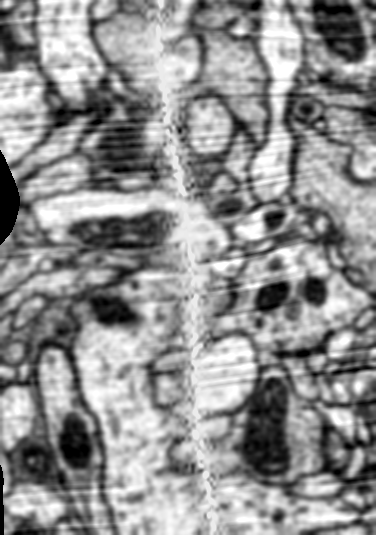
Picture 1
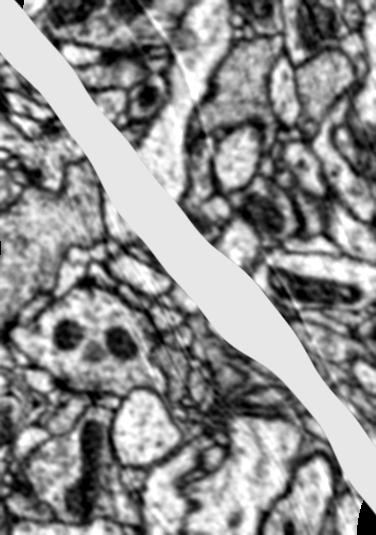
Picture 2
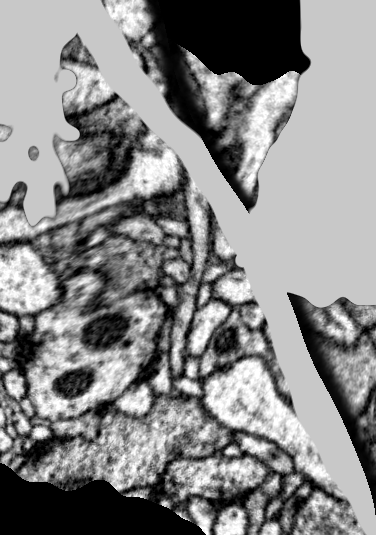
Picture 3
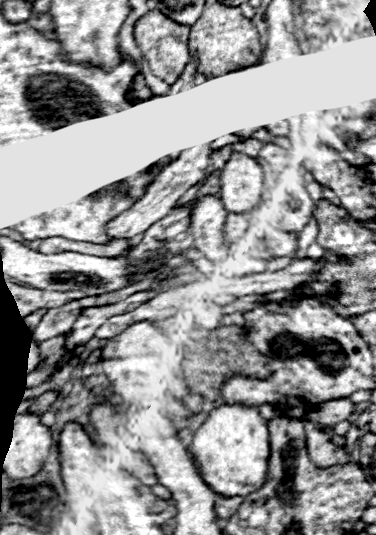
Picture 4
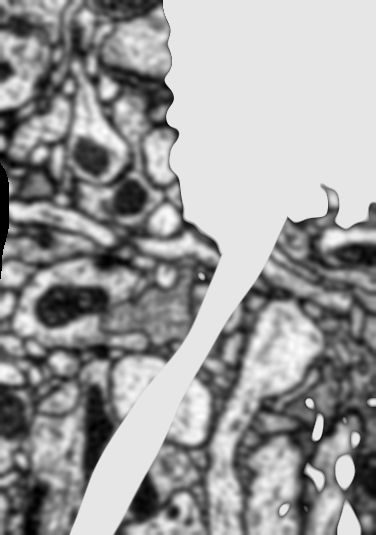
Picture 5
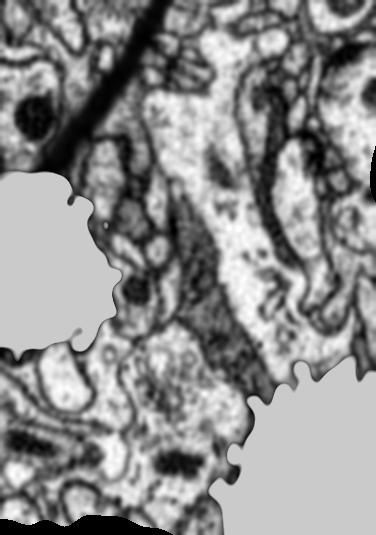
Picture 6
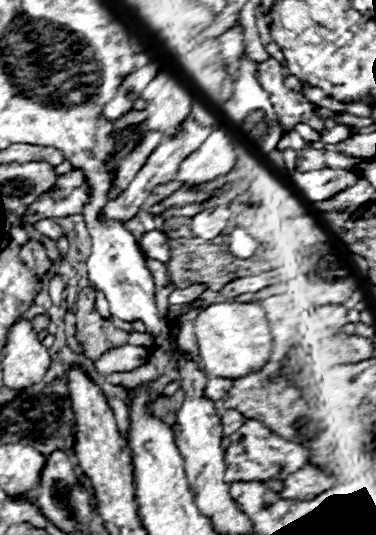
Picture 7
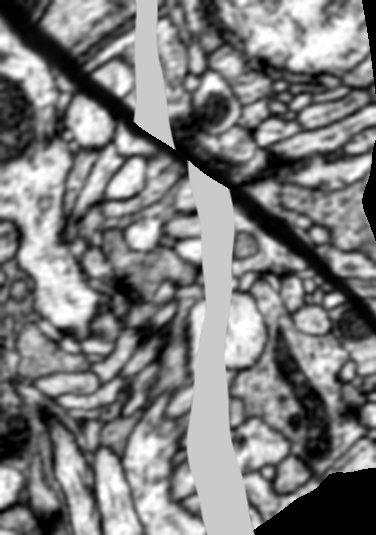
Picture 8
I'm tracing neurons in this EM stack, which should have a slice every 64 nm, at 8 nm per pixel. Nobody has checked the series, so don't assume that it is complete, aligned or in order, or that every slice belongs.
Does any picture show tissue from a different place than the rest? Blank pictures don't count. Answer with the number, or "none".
6

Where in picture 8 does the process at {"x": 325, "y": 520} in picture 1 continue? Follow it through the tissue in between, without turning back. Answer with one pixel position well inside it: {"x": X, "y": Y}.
{"x": 254, "y": 446}

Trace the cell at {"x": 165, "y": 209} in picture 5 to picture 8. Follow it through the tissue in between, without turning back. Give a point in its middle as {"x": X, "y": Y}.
{"x": 128, "y": 181}

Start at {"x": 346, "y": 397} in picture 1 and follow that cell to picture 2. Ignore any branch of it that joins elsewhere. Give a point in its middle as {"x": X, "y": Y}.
{"x": 33, "y": 417}

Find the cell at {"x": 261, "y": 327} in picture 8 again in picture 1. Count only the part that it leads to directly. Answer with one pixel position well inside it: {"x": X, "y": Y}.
{"x": 225, "y": 376}

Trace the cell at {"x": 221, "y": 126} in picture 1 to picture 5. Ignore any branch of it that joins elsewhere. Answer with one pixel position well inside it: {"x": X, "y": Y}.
{"x": 163, "y": 160}

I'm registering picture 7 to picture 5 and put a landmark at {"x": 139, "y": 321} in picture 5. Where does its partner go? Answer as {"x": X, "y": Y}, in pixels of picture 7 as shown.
{"x": 234, "y": 267}

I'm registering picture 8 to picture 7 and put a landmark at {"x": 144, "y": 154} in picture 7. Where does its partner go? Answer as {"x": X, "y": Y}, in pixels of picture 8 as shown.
{"x": 80, "y": 179}

